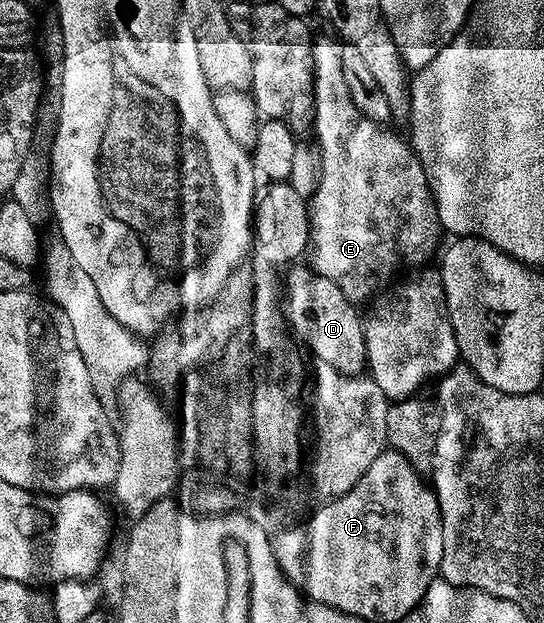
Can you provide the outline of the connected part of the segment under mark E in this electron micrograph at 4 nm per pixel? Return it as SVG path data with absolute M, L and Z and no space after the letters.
M317 35L312 42L316 102L314 140L320 149L321 174L317 190L310 197L308 217L312 229L306 260L315 272L330 278L330 282L334 282L342 294L346 294L349 302L360 306L363 300L371 301L399 268L412 270L427 265L431 261L428 259L432 255L435 257L441 247L442 229L428 179L422 170L422 162L411 143L405 137L403 140L395 136L391 127L366 118L366 114L354 106L354 98L350 98L350 90L342 75L340 44L329 36Z

